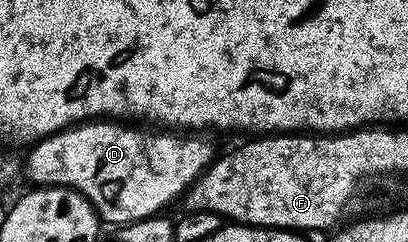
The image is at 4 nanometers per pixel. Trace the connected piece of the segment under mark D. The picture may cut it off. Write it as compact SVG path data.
M103 117L93 121L83 121L75 123L72 127L66 127L62 131L58 131L55 135L49 135L43 139L39 139L37 143L29 148L30 156L26 159L26 175L31 179L34 187L71 187L74 191L78 191L85 199L93 205L94 210L98 213L98 218L103 224L114 223L113 225L121 225L123 223L135 223L141 219L153 219L162 211L174 198L181 196L186 190L192 186L201 176L203 171L210 166L215 158L216 150L206 139L197 139L194 133L175 133L170 129L139 129L134 125L127 125L122 121L111 121L109 118Z

